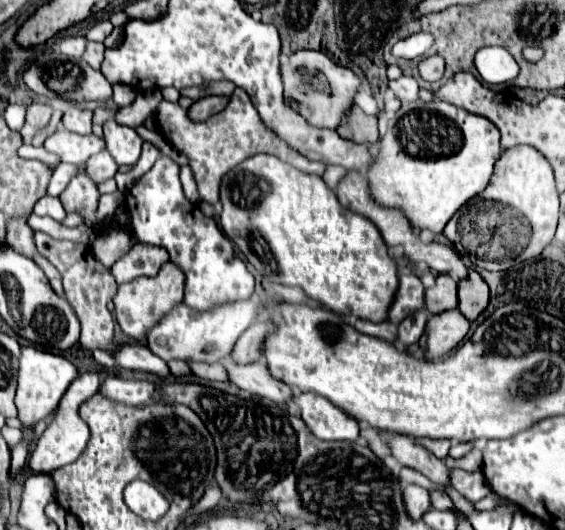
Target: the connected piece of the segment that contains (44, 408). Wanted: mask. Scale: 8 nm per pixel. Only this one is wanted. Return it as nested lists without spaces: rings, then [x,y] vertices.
[[[32,346],[22,348],[20,356],[20,370],[18,370],[18,390],[16,390],[16,408],[18,408],[18,418],[24,422],[24,438],[32,438],[30,426],[42,418],[46,418],[50,412],[58,408],[58,402],[62,400],[66,388],[70,382],[78,376],[78,370],[72,362],[68,362],[62,356],[50,354],[36,350]]]

